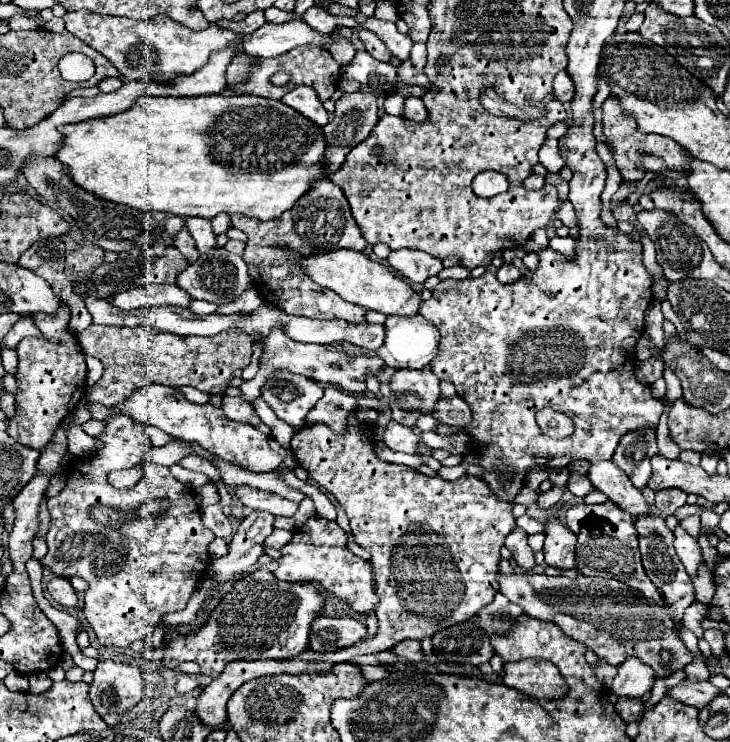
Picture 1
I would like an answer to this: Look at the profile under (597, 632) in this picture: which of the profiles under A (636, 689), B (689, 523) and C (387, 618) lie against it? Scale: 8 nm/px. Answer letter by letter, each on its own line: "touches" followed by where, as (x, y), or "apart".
A: touches (641, 661)
B: apart
C: touches (496, 581)

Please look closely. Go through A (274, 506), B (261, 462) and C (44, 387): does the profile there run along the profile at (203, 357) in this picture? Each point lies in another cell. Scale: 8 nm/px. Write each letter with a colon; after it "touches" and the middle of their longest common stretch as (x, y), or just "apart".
A: apart
B: touches (135, 390)
C: touches (79, 344)

